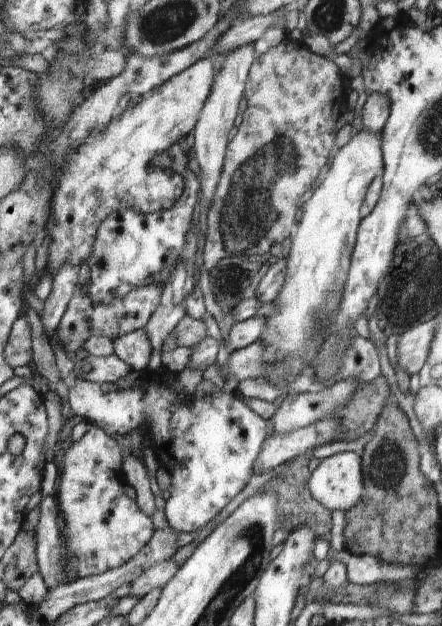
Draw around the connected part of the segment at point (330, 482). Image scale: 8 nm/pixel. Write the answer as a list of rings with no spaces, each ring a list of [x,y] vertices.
[[[360,452],[324,458],[308,481],[312,497],[326,509],[351,510],[365,493]]]

